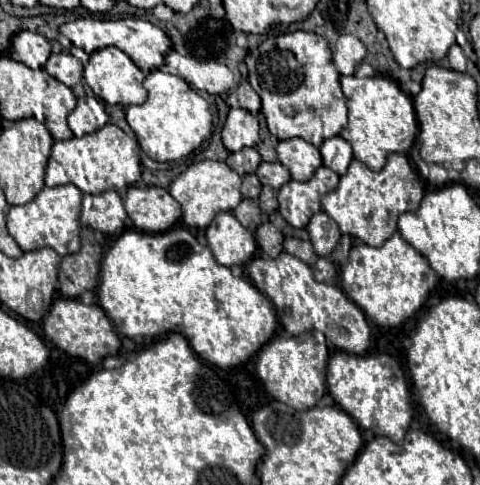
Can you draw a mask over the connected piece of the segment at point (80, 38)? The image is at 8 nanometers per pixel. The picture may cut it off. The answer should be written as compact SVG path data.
M126 17L125 19L116 19L116 21L76 19L76 21L70 21L70 23L60 25L58 31L64 37L68 37L74 47L84 49L86 53L92 53L92 51L98 51L98 49L104 49L104 47L114 45L114 47L122 49L144 73L154 71L154 69L160 69L164 65L164 55L172 47L168 35L160 27L152 25L150 21L142 21L142 19L136 17Z

